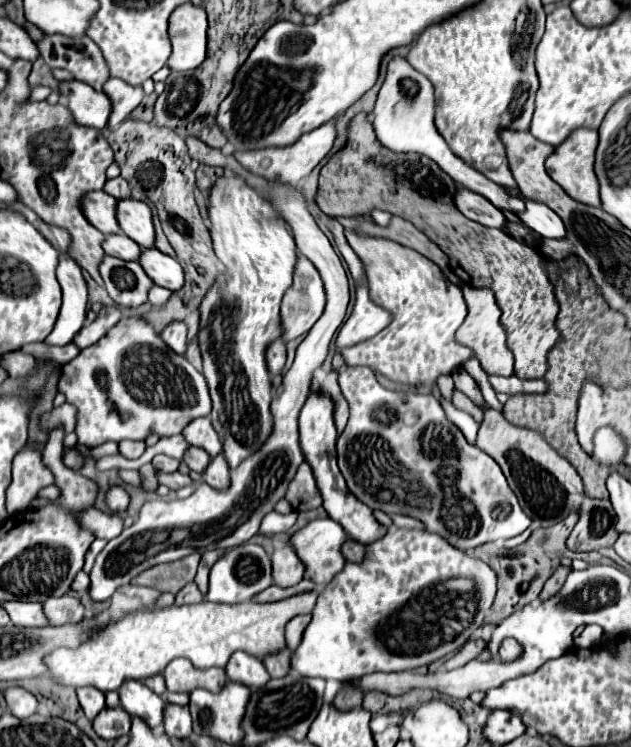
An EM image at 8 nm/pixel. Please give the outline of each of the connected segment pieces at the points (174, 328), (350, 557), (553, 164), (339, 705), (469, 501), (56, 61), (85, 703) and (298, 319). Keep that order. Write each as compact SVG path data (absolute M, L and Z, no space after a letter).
M179 320L169 322L169 324L163 328L163 332L161 332L163 342L165 342L171 350L175 350L177 354L185 354L185 348L187 348L185 336L187 336L187 328L185 328L185 324L179 322Z
M345 540L341 546L341 554L347 562L361 562L365 556L365 546L355 540Z
M577 128L569 140L563 140L563 144L559 144L553 154L547 158L547 172L549 176L577 202L587 204L587 206L601 206L599 200L599 182L593 170L593 162L595 162L595 150L597 150L597 130L593 128Z
M343 684L341 690L337 692L335 700L333 700L333 706L337 710L355 710L361 706L361 700L363 700L363 692L349 686L349 684Z
M353 366L339 372L339 388L349 402L349 422L345 432L337 438L339 468L349 490L363 504L371 510L383 510L389 516L405 514L417 518L429 532L443 536L459 550L477 548L499 538L507 540L527 530L531 518L521 510L519 500L509 488L499 464L465 440L461 430L447 420L439 400L433 394L385 390L367 366Z
M47 36L37 44L41 58L49 68L65 68L97 92L103 90L103 84L109 78L107 62L91 38L65 38L65 36Z
M83 686L77 688L77 698L81 708L85 710L85 716L89 720L93 720L103 708L105 708L105 696L101 690L97 690L95 686Z
M299 258L293 286L285 292L281 304L281 340L289 342L307 334L325 308L323 280L311 260Z

